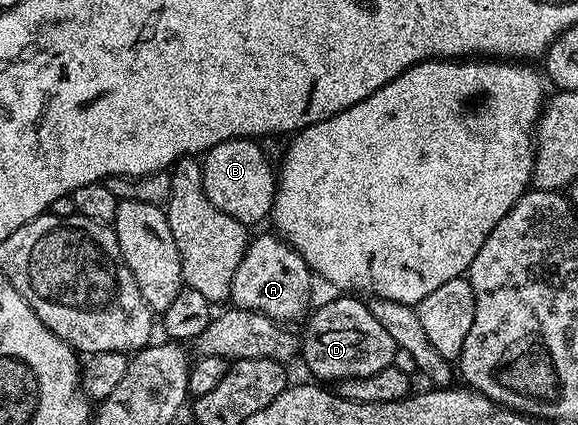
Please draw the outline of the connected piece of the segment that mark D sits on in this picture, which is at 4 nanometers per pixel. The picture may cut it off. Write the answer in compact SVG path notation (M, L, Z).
M359 297L339 298L343 299L331 299L320 307L318 304L306 320L307 332L301 335L301 360L316 375L312 376L319 381L360 379L392 366L396 350L393 337L373 317L366 302Z

